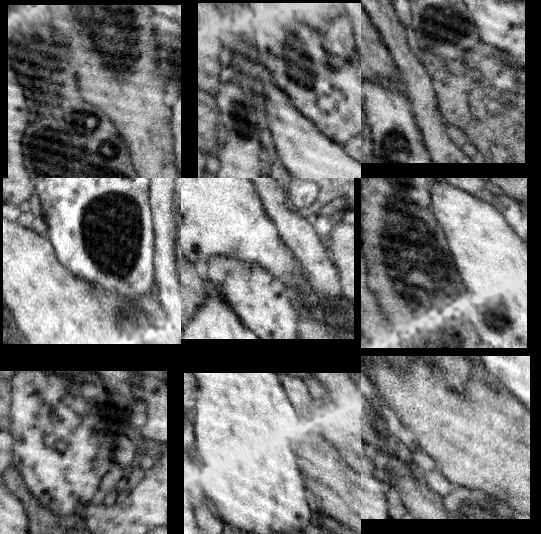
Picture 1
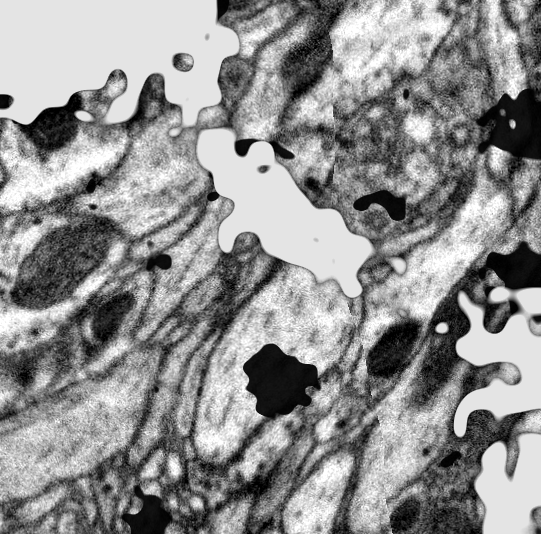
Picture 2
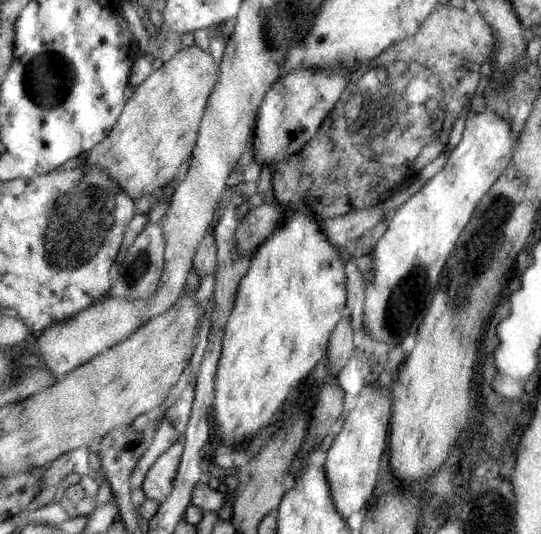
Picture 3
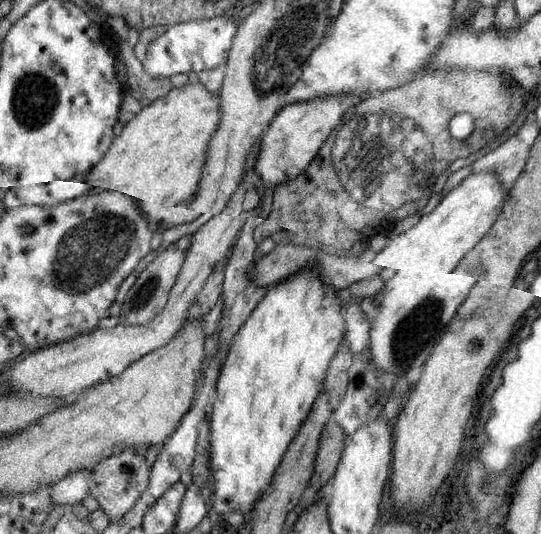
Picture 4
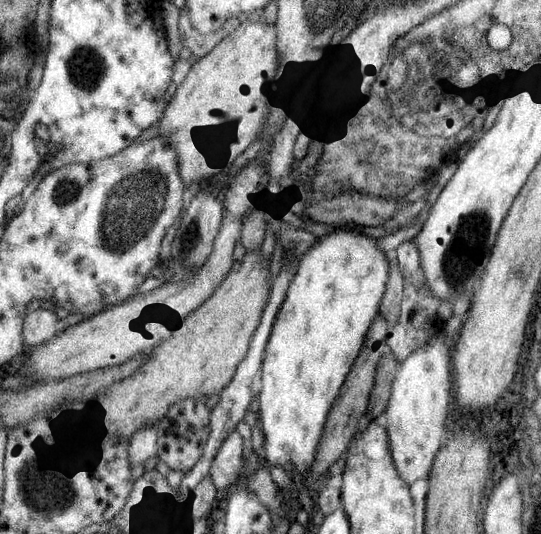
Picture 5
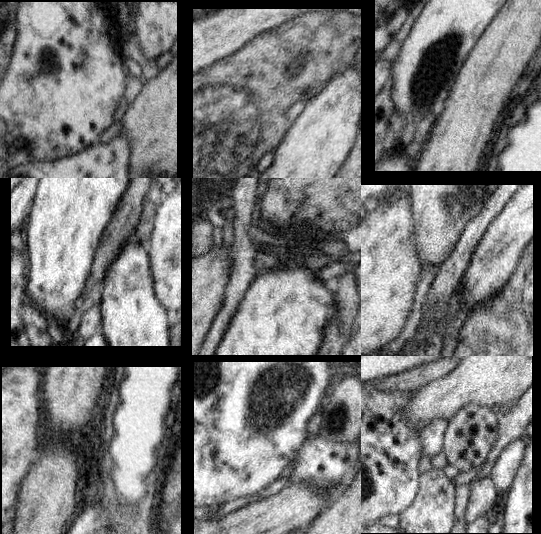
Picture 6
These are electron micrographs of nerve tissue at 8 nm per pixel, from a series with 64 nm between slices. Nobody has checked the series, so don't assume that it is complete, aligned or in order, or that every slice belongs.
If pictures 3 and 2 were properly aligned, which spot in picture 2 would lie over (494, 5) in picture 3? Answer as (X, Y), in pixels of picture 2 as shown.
(500, 45)

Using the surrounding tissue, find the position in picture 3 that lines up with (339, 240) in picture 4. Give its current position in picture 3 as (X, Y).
(352, 204)

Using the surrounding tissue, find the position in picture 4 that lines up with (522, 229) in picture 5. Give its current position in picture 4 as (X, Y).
(482, 310)

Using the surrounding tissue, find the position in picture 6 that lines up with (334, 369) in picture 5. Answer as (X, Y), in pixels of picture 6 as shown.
(104, 200)

